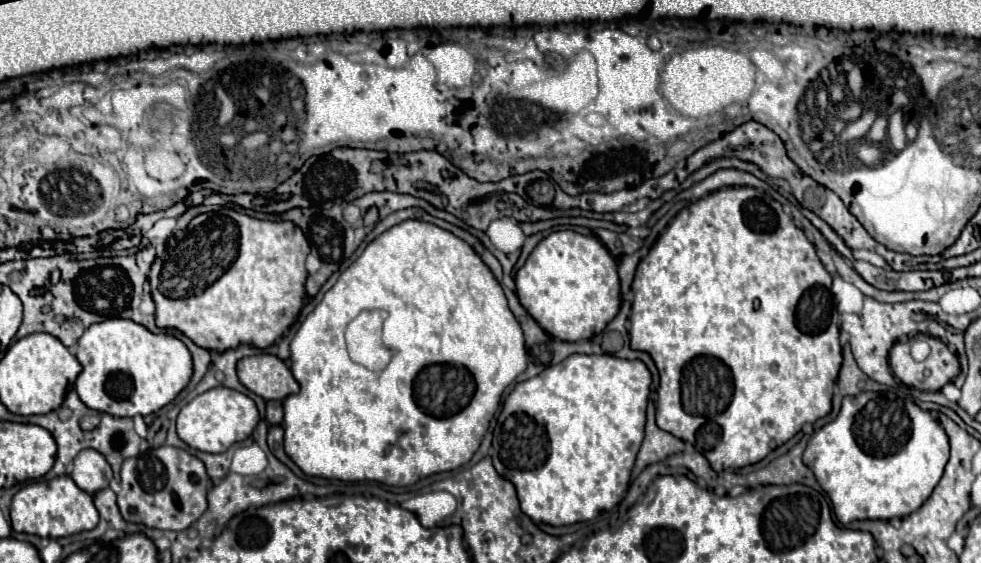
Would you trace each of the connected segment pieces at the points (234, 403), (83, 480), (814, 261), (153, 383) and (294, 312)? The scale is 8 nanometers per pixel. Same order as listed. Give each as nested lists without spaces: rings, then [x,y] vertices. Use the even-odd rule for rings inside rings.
[[[216,386],[200,396],[196,396],[192,402],[188,402],[176,420],[176,428],[178,428],[178,436],[196,450],[202,452],[212,452],[212,454],[220,454],[226,452],[234,442],[246,440],[256,424],[258,424],[258,408],[254,404],[252,398],[248,398],[246,394],[226,388],[226,386]]]
[[[88,448],[74,458],[74,470],[70,476],[78,488],[88,494],[96,494],[98,490],[108,488],[112,480],[112,468],[100,452]]]
[[[730,186],[720,188],[684,210],[672,220],[672,224],[658,236],[656,244],[650,248],[648,256],[640,260],[634,276],[634,314],[630,314],[630,344],[636,350],[644,350],[656,362],[660,372],[658,404],[656,404],[656,424],[666,432],[672,432],[684,442],[690,442],[700,454],[708,458],[716,472],[728,468],[742,468],[754,462],[760,462],[770,454],[770,450],[788,442],[796,432],[802,430],[806,422],[816,422],[832,410],[832,386],[836,382],[842,348],[840,348],[840,324],[834,324],[834,304],[830,292],[832,276],[820,262],[814,244],[806,234],[796,228],[792,218],[782,210],[782,204],[776,202],[766,192],[752,186]]]
[[[110,318],[88,326],[78,340],[76,358],[82,364],[82,372],[78,374],[76,380],[76,392],[80,400],[92,410],[106,412],[118,418],[122,416],[132,418],[136,414],[146,416],[158,412],[186,388],[192,376],[192,358],[182,340],[170,334],[152,334],[146,326],[124,318]]]
[[[228,206],[202,212],[184,228],[182,242],[168,246],[162,256],[156,256],[150,268],[148,282],[156,304],[156,326],[176,328],[196,346],[218,352],[236,348],[238,344],[268,348],[286,332],[302,308],[304,284],[308,276],[304,262],[308,254],[310,244],[304,232],[290,220],[258,220]]]

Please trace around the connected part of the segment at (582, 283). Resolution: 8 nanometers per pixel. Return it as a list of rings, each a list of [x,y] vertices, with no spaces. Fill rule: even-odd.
[[[560,230],[546,236],[516,272],[516,294],[526,312],[554,338],[576,342],[596,336],[618,314],[618,264],[596,236]]]

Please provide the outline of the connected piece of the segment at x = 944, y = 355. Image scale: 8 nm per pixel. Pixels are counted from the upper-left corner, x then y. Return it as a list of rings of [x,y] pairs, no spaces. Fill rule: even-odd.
[[[922,336],[928,344],[930,344],[930,348],[932,348],[932,354],[930,354],[930,358],[928,360],[924,360],[924,362],[916,362],[916,360],[912,360],[912,356],[910,356],[910,342],[896,342],[894,346],[892,346],[892,350],[890,350],[890,368],[892,368],[892,372],[904,382],[904,384],[908,384],[908,386],[914,386],[914,388],[918,388],[918,390],[940,390],[946,382],[952,382],[956,376],[958,376],[958,372],[960,372],[960,362],[958,362],[958,358],[948,350],[948,346],[944,344],[944,342],[940,342],[938,338],[932,338],[932,336]]]

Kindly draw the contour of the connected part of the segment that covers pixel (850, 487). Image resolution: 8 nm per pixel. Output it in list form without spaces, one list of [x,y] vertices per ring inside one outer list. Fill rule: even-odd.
[[[892,390],[888,392],[862,392],[858,396],[846,396],[842,400],[840,414],[812,434],[804,450],[804,464],[812,468],[816,480],[830,496],[834,514],[842,524],[852,520],[890,520],[894,516],[904,518],[918,510],[936,484],[940,482],[950,456],[950,442],[942,424],[922,410],[914,400],[900,398]]]

